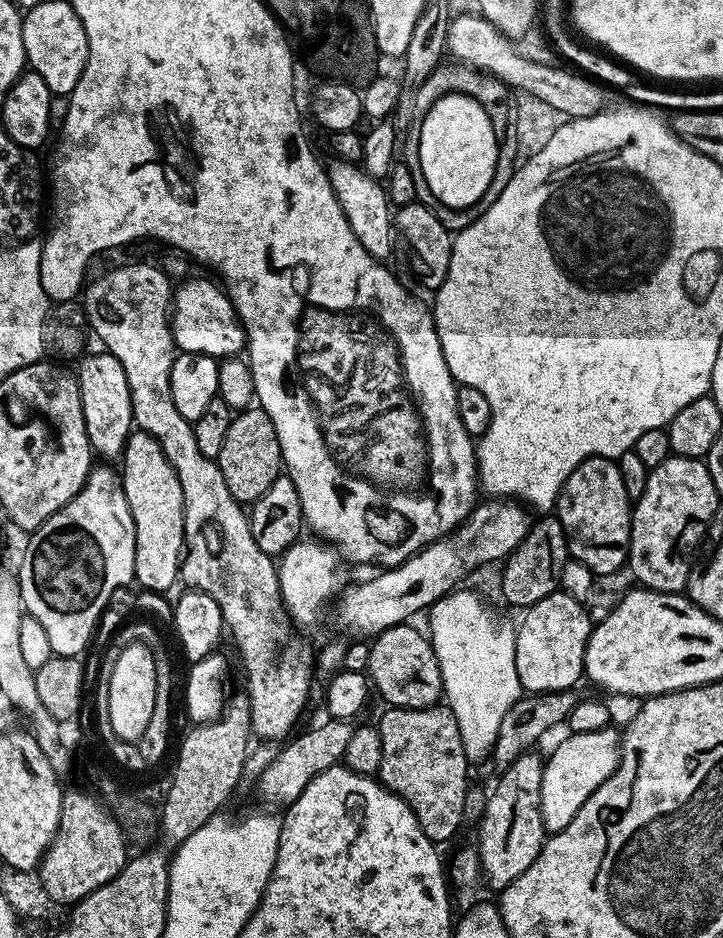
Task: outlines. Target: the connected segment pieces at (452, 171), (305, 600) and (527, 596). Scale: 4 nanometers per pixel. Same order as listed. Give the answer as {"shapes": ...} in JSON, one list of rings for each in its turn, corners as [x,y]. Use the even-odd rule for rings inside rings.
{"shapes":[[[[454,92],[438,98],[422,122],[420,148],[422,174],[434,198],[457,209],[478,202],[494,175],[497,141],[486,110],[472,96]]],[[[297,539],[295,544],[284,551],[278,560],[280,574],[280,596],[284,599],[285,609],[297,625],[308,628],[320,620],[324,607],[331,605],[345,587],[345,561],[339,551],[327,542],[319,539]],[[300,623],[300,624],[299,624]]],[[[548,514],[545,520],[537,519],[526,534],[526,538],[503,561],[504,573],[500,576],[500,588],[504,596],[519,610],[527,610],[561,587],[560,575],[564,567],[570,564],[568,539],[564,527],[555,515]]]]}

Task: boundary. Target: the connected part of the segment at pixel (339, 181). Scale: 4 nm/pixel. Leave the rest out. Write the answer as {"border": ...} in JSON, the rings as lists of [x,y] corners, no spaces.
{"border":[[[333,159],[331,163],[326,168],[328,181],[338,206],[342,206],[342,214],[346,214],[348,228],[354,230],[354,238],[362,242],[362,250],[366,250],[366,254],[375,260],[387,261],[387,256],[392,252],[392,236],[394,240],[394,212],[385,185],[379,179],[369,176],[360,164],[338,159]]]}

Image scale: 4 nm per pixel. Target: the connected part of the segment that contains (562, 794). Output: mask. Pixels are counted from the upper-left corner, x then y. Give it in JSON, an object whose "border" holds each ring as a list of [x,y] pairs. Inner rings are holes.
{"border":[[[609,726],[594,732],[574,732],[565,735],[565,740],[544,760],[544,773],[540,783],[540,813],[545,833],[561,832],[582,810],[586,798],[614,774],[620,761],[619,731]]]}

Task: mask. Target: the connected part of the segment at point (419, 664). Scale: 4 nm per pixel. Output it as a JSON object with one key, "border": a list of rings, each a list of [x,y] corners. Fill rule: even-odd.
{"border":[[[408,622],[390,626],[368,644],[366,675],[375,695],[377,692],[385,700],[385,705],[393,708],[431,708],[441,699],[444,691],[432,641],[423,631],[420,633],[412,626]]]}

